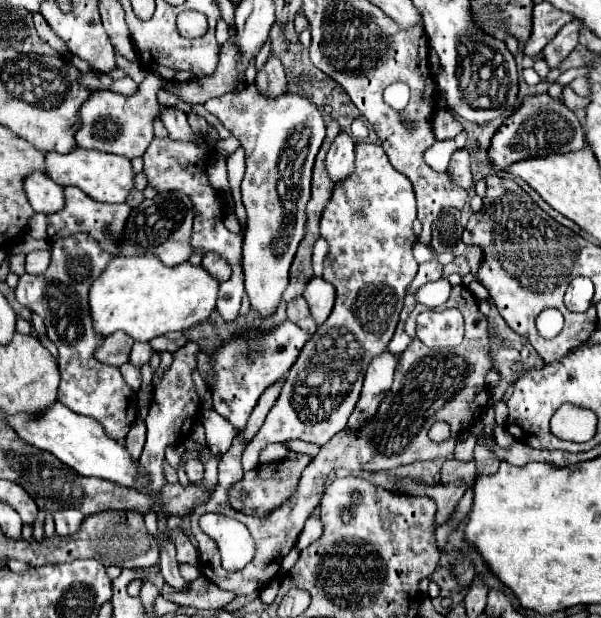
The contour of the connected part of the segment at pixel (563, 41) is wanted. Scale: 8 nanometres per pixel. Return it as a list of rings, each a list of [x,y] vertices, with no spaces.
[[[574,19],[568,25],[564,25],[558,35],[544,47],[544,59],[550,67],[556,67],[576,45],[578,45],[578,37],[580,37],[580,29],[582,29],[582,21]]]

